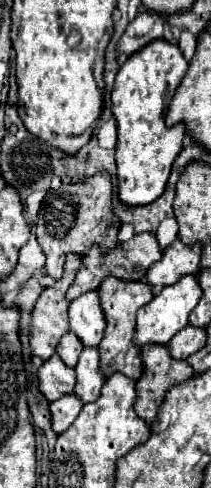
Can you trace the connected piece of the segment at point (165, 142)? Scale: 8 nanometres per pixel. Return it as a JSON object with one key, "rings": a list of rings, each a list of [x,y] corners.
{"rings":[[[156,40],[154,44],[146,46],[146,50],[138,50],[134,58],[128,58],[122,68],[116,74],[116,82],[110,94],[112,102],[112,114],[118,124],[118,144],[116,144],[116,174],[118,174],[118,200],[124,206],[146,206],[152,204],[156,198],[162,196],[166,188],[166,180],[170,176],[170,168],[178,152],[182,150],[184,134],[174,126],[174,130],[166,128],[164,116],[168,112],[170,100],[174,96],[174,90],[182,82],[184,74],[188,70],[188,62],[182,56],[182,50],[166,40]]]}

